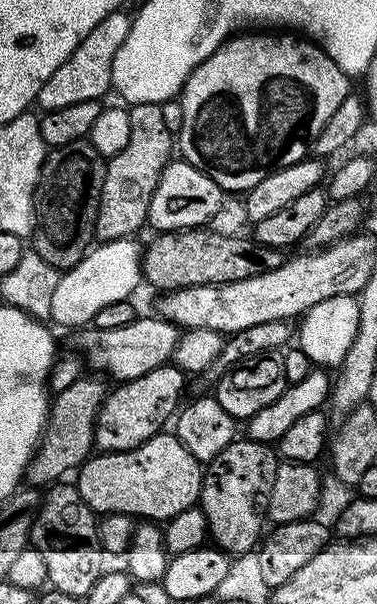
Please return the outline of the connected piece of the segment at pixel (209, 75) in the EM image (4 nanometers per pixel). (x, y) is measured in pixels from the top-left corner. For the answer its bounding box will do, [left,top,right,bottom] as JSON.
[176,32,352,192]

